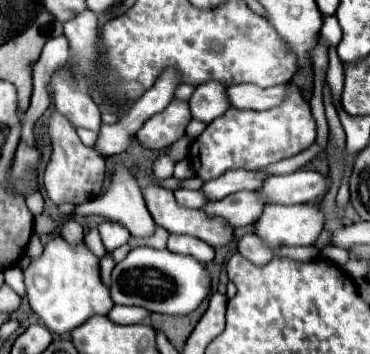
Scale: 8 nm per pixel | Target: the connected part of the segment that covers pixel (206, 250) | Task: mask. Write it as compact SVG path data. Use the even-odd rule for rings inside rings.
M172 234L168 238L168 248L176 254L190 254L190 256L194 256L196 260L200 260L204 264L214 260L214 248L206 242L202 242L200 238L194 238L194 236Z

